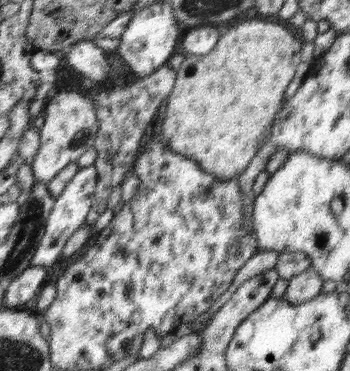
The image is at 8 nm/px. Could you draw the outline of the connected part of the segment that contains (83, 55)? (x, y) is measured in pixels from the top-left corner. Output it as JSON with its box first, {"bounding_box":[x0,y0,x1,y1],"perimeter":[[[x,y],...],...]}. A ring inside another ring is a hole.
{"bounding_box":[66,40,110,83],"perimeter":[[[92,40],[76,42],[66,51],[66,63],[85,78],[96,83],[104,83],[110,75],[110,64],[105,52]]]}

